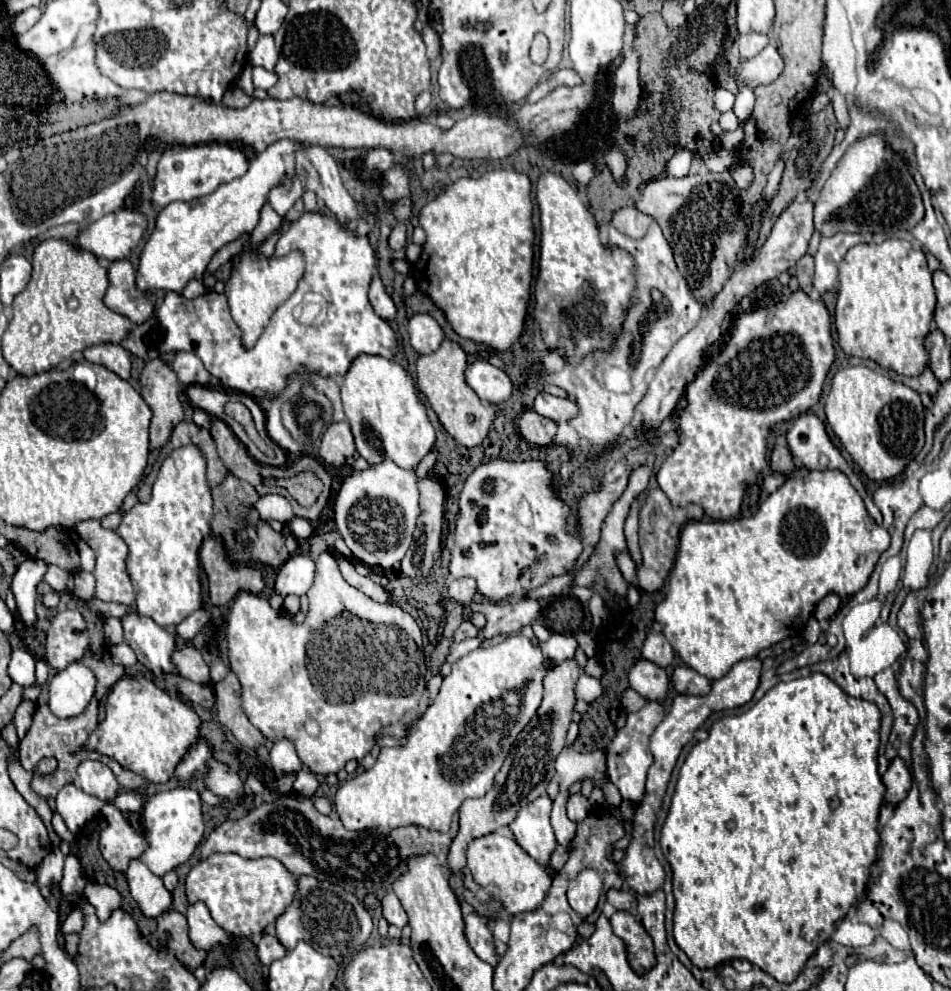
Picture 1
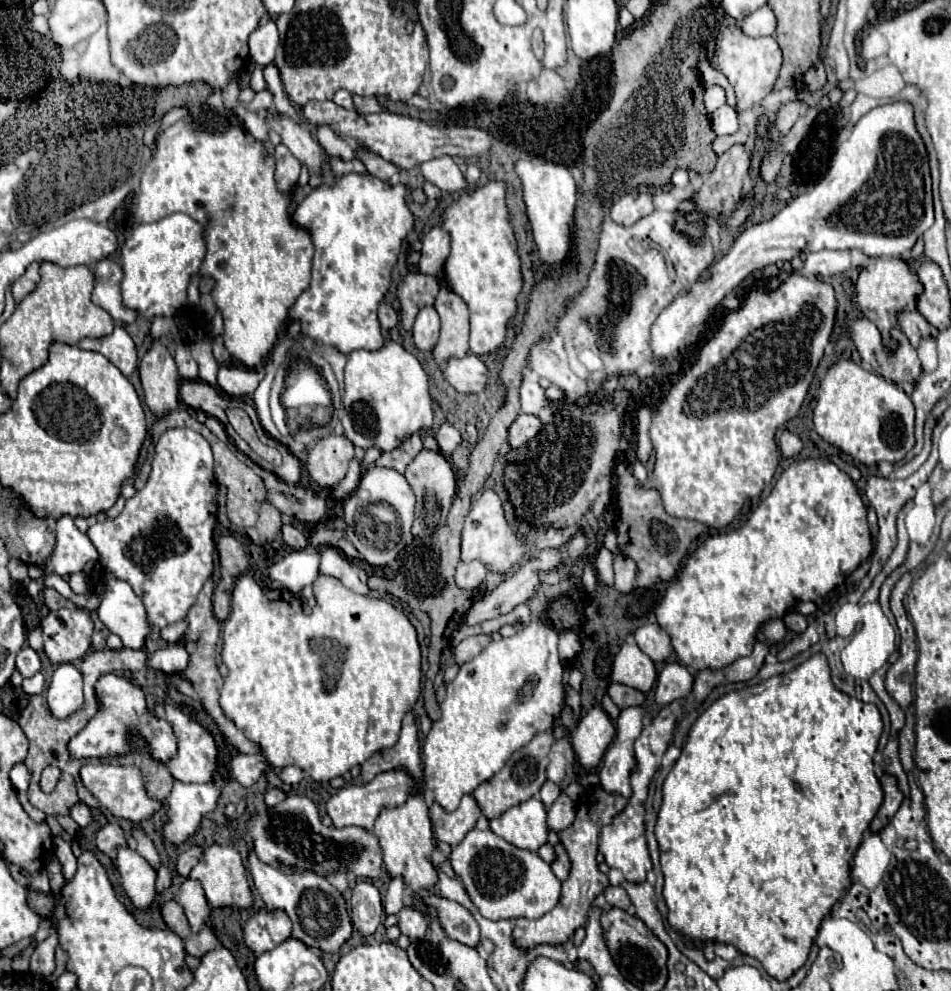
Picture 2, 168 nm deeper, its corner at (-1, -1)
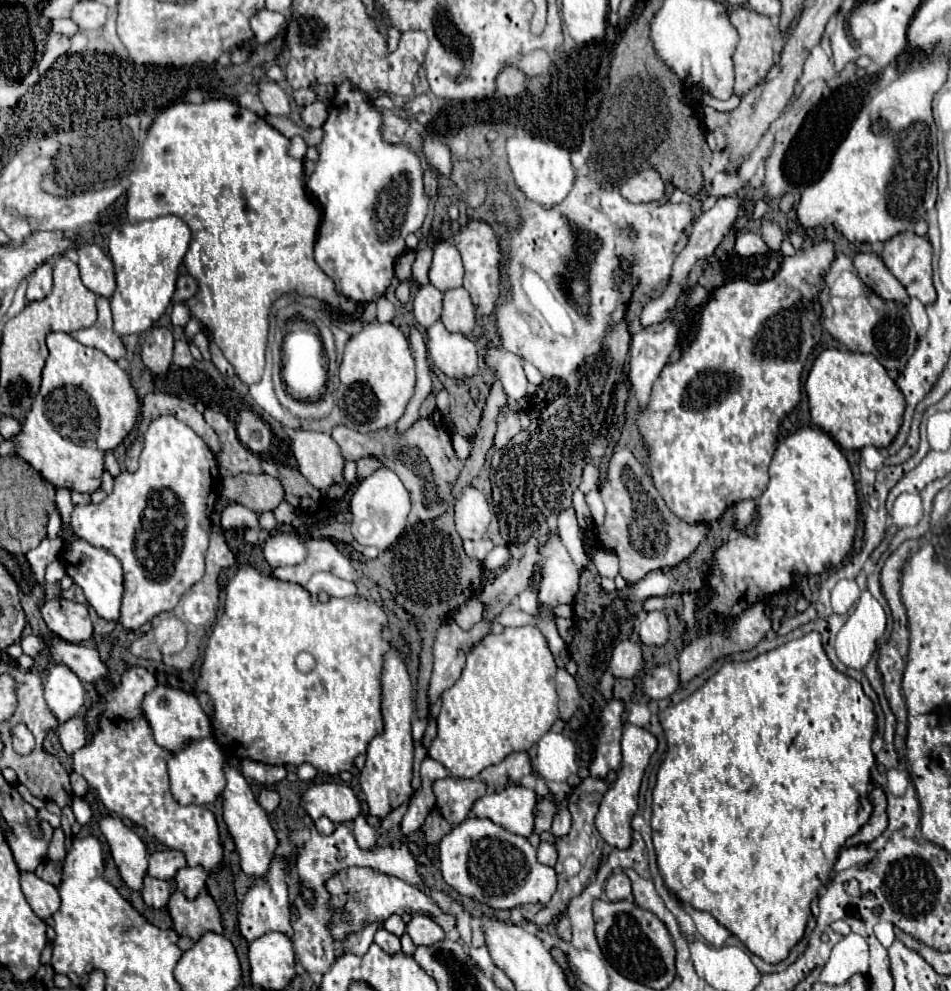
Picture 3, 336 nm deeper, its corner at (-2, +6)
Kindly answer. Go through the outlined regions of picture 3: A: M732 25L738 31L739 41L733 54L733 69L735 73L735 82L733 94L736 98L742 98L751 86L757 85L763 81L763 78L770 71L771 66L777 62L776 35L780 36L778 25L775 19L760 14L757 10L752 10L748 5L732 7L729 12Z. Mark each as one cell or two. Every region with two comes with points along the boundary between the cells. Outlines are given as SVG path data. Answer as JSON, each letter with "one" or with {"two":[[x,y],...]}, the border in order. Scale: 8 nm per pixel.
{"A":"one"}

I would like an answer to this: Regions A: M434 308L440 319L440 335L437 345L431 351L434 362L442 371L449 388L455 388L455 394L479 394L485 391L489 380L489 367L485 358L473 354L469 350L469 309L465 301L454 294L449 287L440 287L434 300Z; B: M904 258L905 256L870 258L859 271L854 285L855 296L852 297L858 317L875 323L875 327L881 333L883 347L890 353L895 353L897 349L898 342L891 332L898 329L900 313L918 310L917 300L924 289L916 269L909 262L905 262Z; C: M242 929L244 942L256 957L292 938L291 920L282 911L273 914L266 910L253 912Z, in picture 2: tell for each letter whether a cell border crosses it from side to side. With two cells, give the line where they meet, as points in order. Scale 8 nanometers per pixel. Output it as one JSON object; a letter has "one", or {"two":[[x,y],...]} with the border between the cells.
{"A":{"two":[[470,351],[460,358],[453,357],[442,371]]},"B":"one","C":"one"}

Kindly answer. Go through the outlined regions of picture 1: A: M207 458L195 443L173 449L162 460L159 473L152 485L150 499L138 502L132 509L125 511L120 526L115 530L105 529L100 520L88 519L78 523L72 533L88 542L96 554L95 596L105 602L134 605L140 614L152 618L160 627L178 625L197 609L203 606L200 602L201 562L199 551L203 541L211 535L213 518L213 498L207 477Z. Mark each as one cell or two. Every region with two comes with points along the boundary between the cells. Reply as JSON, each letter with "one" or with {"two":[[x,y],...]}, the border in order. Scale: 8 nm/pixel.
{"A":{"two":[[115,530],[127,547],[125,570],[135,593],[134,604]]}}

